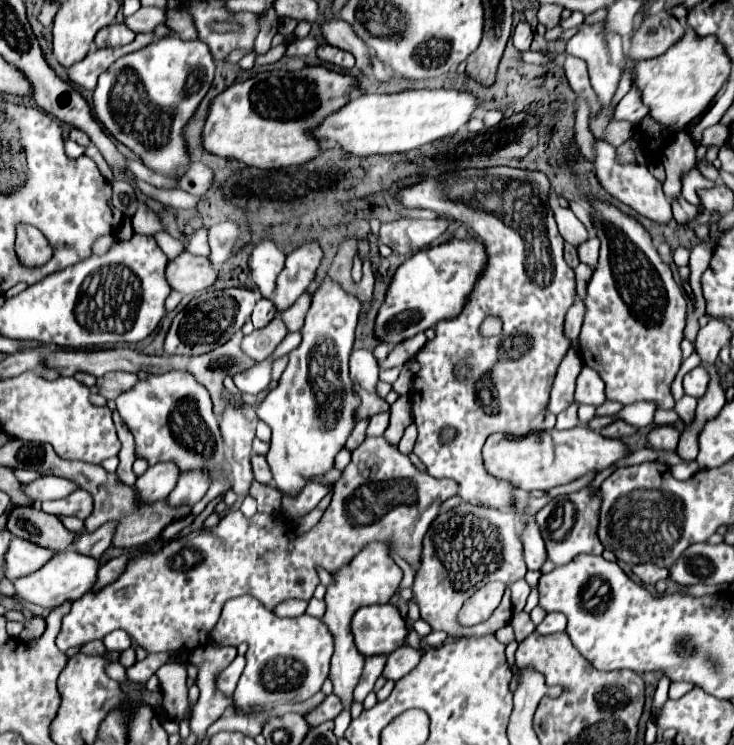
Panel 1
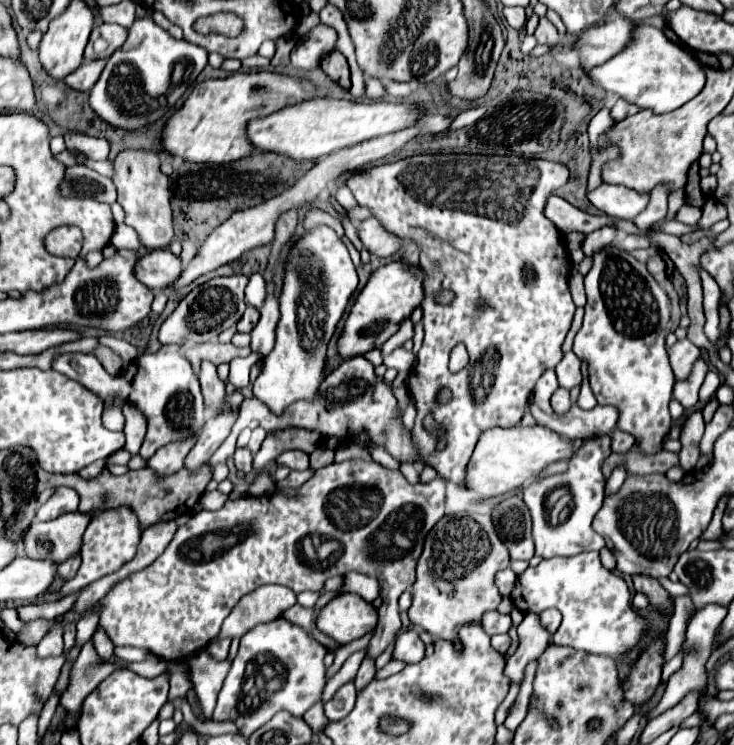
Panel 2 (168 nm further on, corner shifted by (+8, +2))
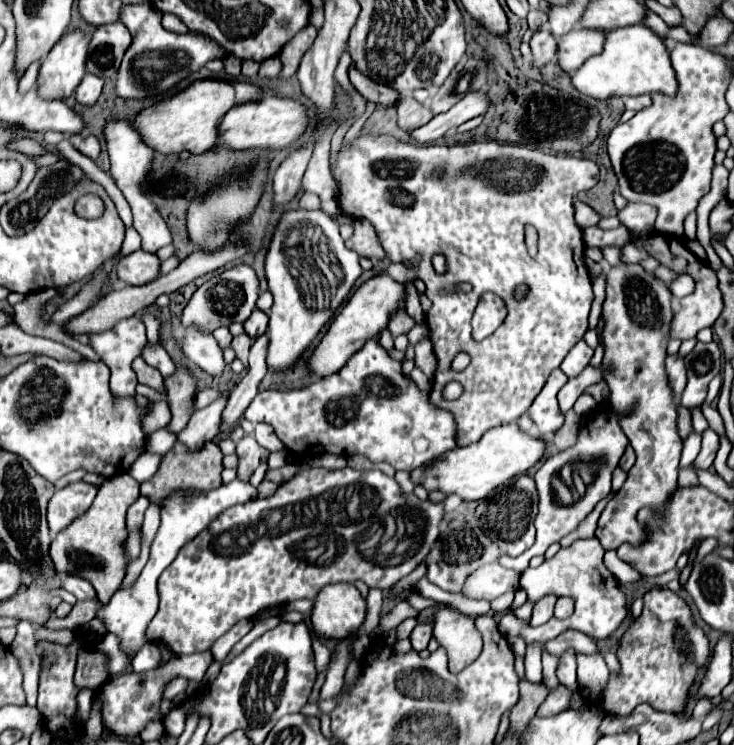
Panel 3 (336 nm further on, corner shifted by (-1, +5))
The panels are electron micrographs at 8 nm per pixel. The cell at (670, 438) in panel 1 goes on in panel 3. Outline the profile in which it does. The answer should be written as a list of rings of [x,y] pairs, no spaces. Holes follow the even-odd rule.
[[[689,434],[689,438],[683,444],[683,454],[681,454],[681,466],[691,466],[693,460],[697,458],[701,448],[701,436],[699,434]]]

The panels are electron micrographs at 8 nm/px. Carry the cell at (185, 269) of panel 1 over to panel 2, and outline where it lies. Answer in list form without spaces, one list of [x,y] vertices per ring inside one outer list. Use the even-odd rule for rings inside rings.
[[[154,249],[140,257],[138,261],[138,281],[142,281],[146,287],[154,291],[166,291],[170,285],[178,281],[182,275],[184,265],[178,255],[174,255],[170,249]]]

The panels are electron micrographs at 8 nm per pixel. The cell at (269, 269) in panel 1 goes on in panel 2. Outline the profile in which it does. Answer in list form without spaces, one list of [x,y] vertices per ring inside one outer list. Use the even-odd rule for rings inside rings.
[[[254,273],[254,275],[250,277],[248,287],[246,287],[246,301],[248,301],[252,307],[260,309],[262,303],[264,303],[264,297],[266,297],[266,283],[264,283],[264,277],[262,277],[260,273]]]

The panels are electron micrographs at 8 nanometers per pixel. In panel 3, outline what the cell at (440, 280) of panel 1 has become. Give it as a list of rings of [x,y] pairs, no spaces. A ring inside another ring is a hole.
[[[375,276],[367,280],[363,286],[359,286],[357,292],[343,306],[343,310],[333,318],[329,330],[319,340],[313,354],[307,358],[311,374],[315,378],[325,378],[341,370],[347,364],[347,360],[363,346],[363,342],[367,342],[367,338],[375,338],[383,328],[387,328],[391,312],[403,304],[405,304],[405,286],[389,276]]]

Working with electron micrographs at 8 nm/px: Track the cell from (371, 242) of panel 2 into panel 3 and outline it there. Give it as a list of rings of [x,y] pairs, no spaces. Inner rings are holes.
[[[355,220],[355,236],[351,236],[345,242],[347,248],[355,248],[355,252],[359,256],[365,256],[369,260],[383,260],[383,248],[379,246],[379,238],[375,234],[375,228],[369,222],[363,220]]]

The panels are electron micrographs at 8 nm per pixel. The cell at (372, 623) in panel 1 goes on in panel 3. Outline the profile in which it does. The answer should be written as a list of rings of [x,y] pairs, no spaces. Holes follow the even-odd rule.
[[[327,584],[313,600],[309,622],[319,638],[343,640],[365,620],[367,604],[353,584]]]

